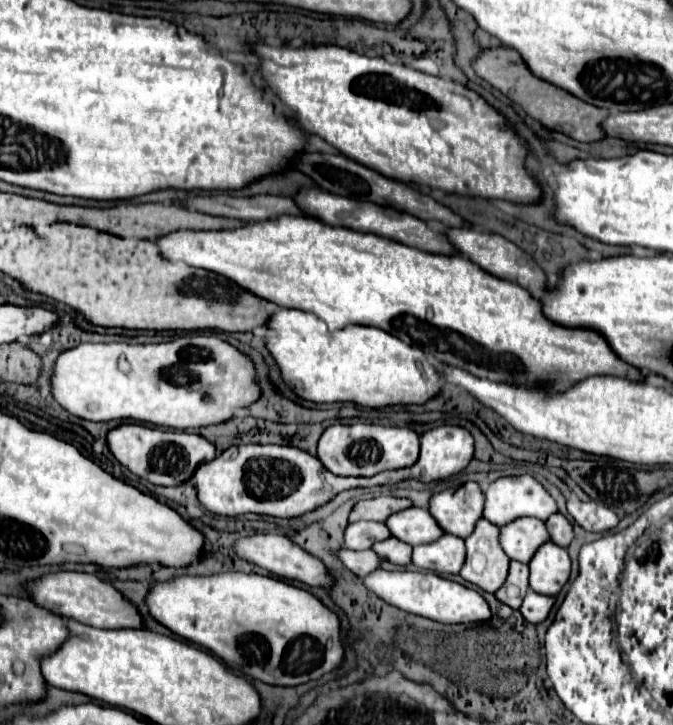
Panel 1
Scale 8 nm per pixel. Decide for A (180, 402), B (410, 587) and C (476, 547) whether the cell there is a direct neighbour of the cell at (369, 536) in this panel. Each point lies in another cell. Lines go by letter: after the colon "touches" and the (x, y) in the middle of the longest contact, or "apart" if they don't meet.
A: apart
B: apart
C: apart

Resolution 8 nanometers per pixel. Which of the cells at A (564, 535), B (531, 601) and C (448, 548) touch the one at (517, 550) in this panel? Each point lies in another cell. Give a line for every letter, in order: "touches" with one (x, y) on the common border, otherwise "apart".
A: touches (547, 530)
B: apart
C: apart

